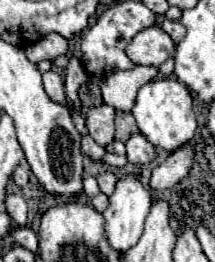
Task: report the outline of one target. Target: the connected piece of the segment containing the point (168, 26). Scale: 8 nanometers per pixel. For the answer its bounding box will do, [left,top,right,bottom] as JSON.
[161,19,185,43]

